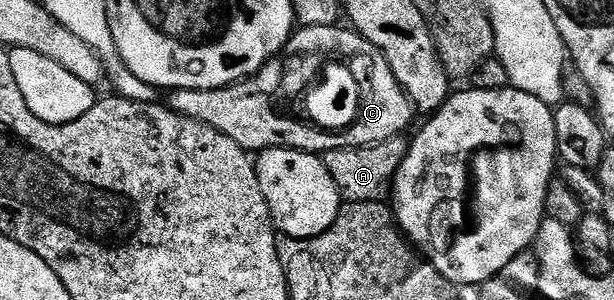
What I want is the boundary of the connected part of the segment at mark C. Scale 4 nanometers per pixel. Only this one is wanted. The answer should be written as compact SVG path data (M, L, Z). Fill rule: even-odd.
M340 24L298 28L284 50L270 58L253 77L222 89L178 89L168 94L167 104L187 119L215 127L215 131L227 135L227 139L235 139L246 151L298 149L324 155L332 149L377 145L402 136L415 118L409 97L399 87L381 51L352 28L341 28Z

